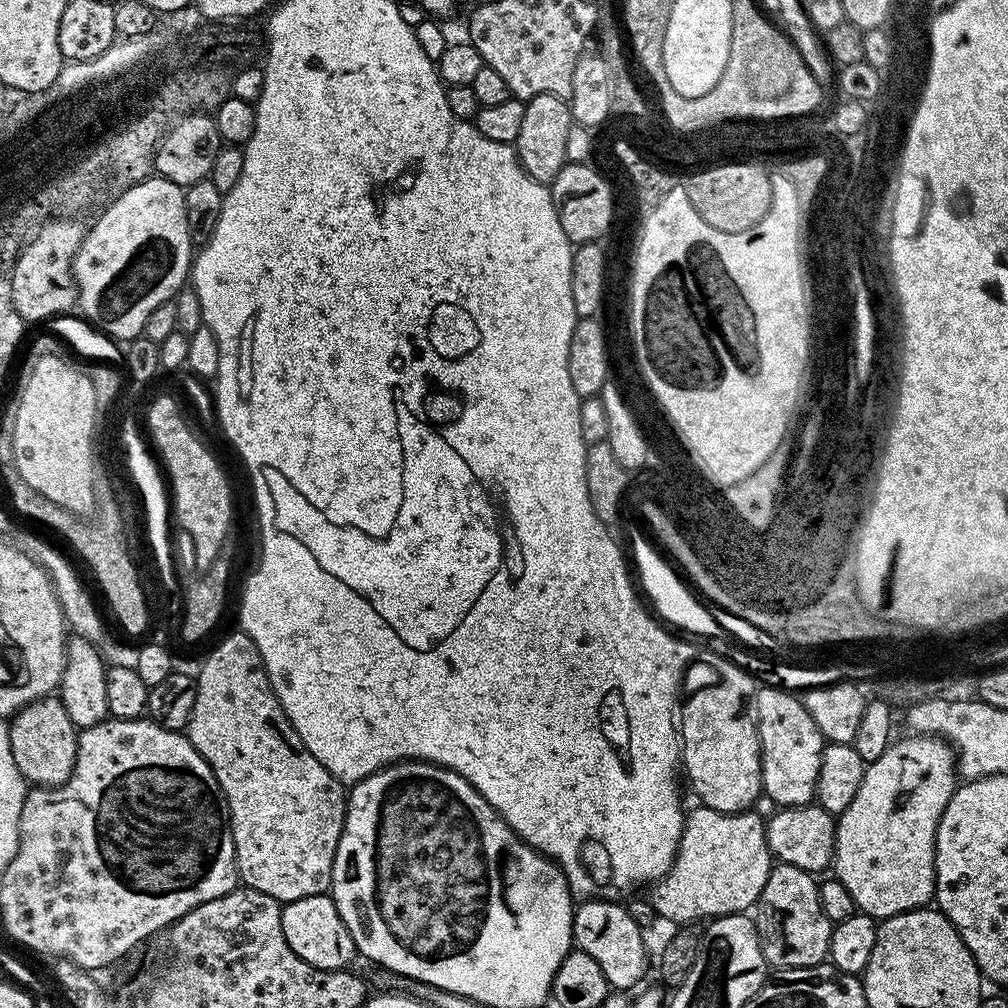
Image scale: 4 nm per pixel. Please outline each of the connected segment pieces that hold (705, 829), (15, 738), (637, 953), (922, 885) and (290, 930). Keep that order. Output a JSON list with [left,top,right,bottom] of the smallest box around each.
[[651,806,774,926],[8,695,78,788],[572,898,648,990],[831,734,958,921],[280,895,357,972]]

